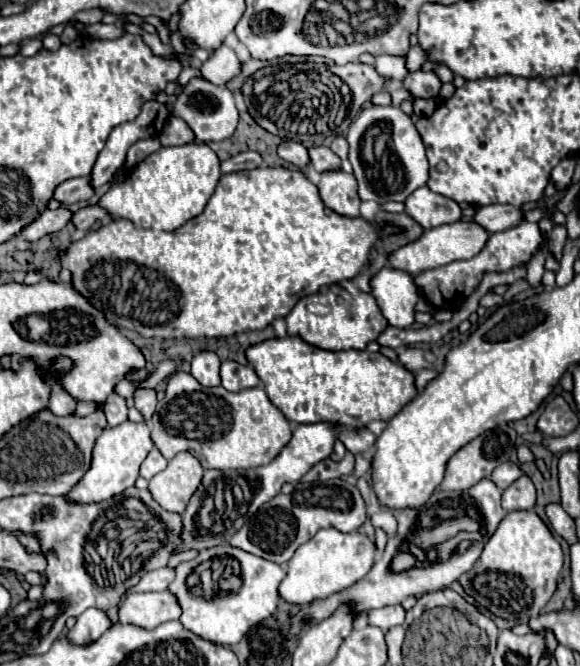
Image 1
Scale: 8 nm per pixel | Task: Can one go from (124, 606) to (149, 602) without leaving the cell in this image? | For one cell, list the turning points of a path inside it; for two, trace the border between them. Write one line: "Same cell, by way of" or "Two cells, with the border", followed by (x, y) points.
Same cell, by way of (138, 613)

